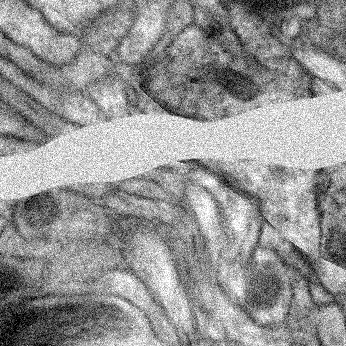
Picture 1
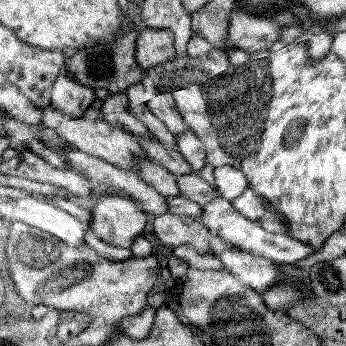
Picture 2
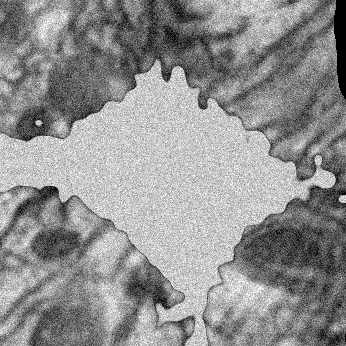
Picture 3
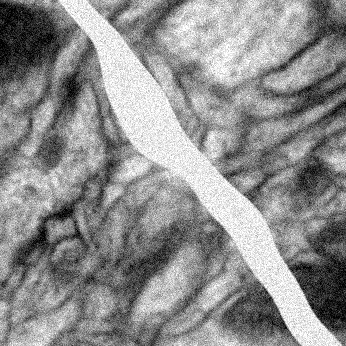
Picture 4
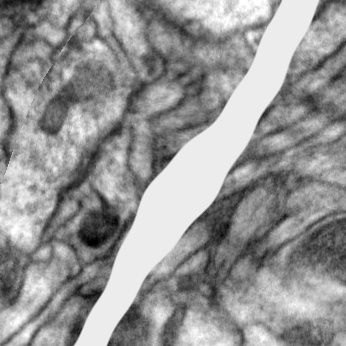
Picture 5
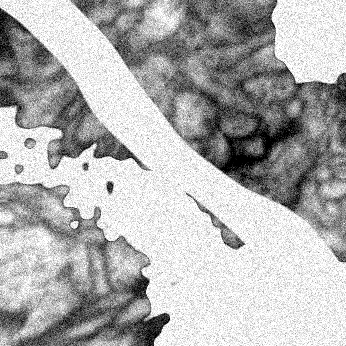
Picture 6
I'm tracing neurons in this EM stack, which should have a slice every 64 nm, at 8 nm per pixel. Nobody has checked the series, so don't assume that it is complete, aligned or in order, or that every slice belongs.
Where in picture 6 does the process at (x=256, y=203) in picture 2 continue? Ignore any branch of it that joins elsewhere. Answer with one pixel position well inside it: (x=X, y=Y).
(x=233, y=124)

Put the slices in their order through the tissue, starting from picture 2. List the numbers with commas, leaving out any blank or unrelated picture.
2, 3, 5, 1, 4, 6

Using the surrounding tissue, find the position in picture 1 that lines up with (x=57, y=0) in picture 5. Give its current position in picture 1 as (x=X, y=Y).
(x=243, y=12)

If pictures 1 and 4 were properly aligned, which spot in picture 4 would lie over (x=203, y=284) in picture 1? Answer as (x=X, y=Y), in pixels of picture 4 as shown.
(x=123, y=266)

